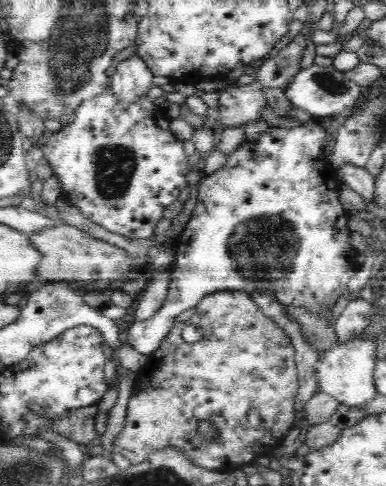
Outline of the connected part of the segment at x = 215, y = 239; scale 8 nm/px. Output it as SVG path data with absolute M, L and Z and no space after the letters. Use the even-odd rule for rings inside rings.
M310 121L306 126L297 126L290 129L283 128L280 124L276 127L267 128L258 138L245 140L239 145L233 153L227 155L226 163L213 172L212 174L203 176L199 183L197 202L192 215L185 226L185 230L180 233L179 240L175 238L175 262L171 270L171 284L167 290L167 300L161 309L148 320L144 322L132 322L130 329L123 335L123 342L129 344L136 352L149 356L160 348L161 342L165 340L171 328L175 326L175 318L181 313L196 308L197 304L209 294L220 291L242 291L251 295L255 292L271 293L277 302L285 305L285 307L306 308L312 314L323 314L327 309L333 308L338 298L342 295L347 287L351 277L355 271L359 270L358 256L360 255L349 244L351 230L349 229L350 212L341 206L339 202L339 182L335 178L338 174L337 170L333 170L333 182L329 182L331 178L331 168L327 162L327 154L325 154L325 136L331 128L323 121Z

